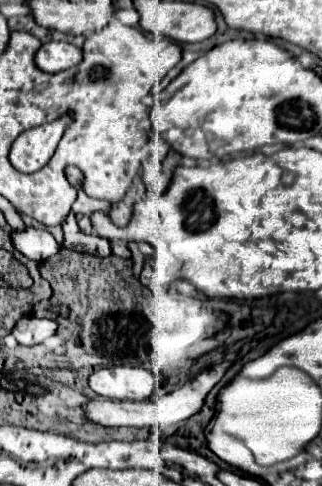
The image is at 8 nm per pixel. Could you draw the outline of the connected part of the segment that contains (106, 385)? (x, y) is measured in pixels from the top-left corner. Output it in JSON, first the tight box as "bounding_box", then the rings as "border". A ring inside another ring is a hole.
{"bounding_box":[90,366,158,400],"border":[[[110,366],[90,376],[90,388],[112,400],[148,400],[158,386],[154,374],[136,366]]]}

